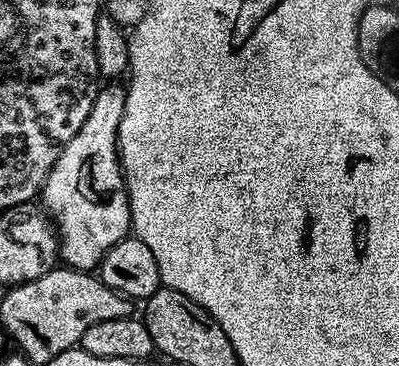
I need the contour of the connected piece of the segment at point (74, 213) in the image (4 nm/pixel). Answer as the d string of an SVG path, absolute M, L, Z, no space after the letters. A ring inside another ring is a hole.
M118 82L110 83L114 84L99 87L93 110L76 138L56 158L40 193L41 207L60 237L61 259L79 270L97 269L106 251L127 239L131 231L130 199L118 159L118 127L124 118L127 89Z

